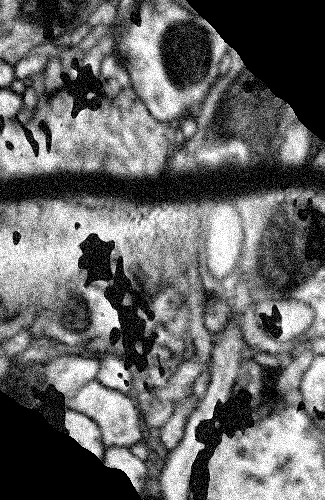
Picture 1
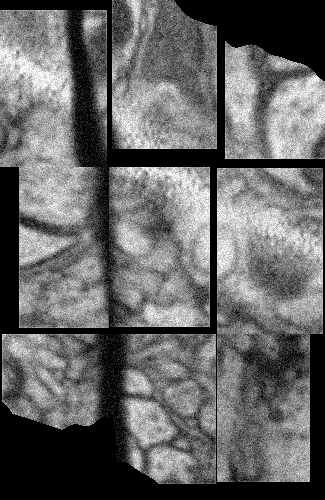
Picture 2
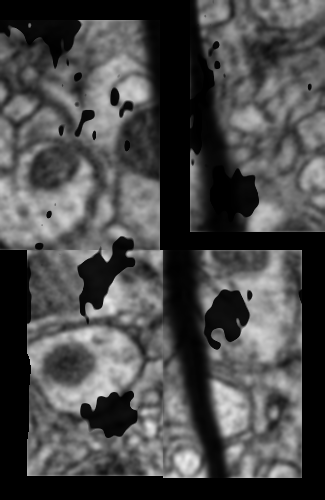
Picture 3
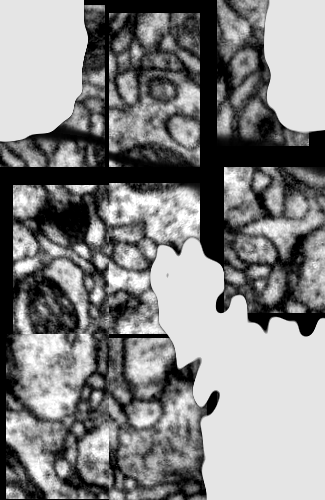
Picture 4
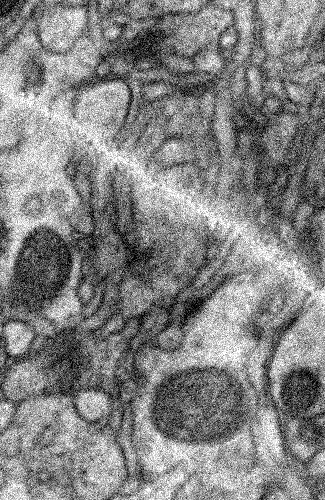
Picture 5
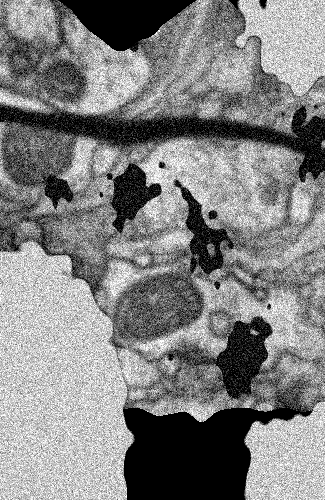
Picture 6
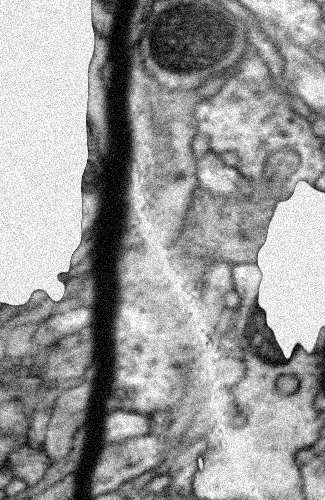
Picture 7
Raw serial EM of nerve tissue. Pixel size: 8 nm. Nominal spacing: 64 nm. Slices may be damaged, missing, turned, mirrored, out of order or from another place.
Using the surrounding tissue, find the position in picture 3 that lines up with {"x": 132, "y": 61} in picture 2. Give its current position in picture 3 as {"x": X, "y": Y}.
{"x": 93, "y": 324}

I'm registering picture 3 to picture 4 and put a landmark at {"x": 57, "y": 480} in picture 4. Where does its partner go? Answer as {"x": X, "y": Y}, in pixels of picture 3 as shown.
{"x": 279, "y": 424}

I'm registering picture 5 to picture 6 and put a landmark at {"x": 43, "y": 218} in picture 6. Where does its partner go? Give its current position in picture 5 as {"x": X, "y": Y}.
{"x": 116, "y": 393}

